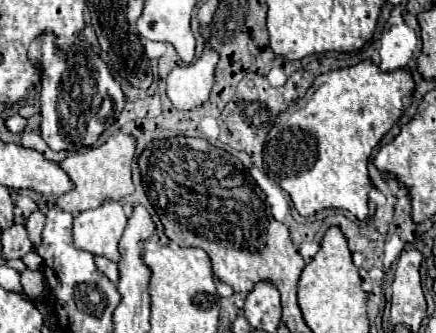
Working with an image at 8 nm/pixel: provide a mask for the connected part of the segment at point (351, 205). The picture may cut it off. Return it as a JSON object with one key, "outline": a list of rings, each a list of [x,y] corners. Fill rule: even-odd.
{"outline":[[[371,61],[335,69],[315,77],[305,97],[279,113],[265,141],[265,169],[287,191],[301,217],[323,209],[347,209],[365,219],[371,179],[367,161],[373,147],[403,113],[403,97],[413,91],[411,73],[405,69],[379,71]]]}

